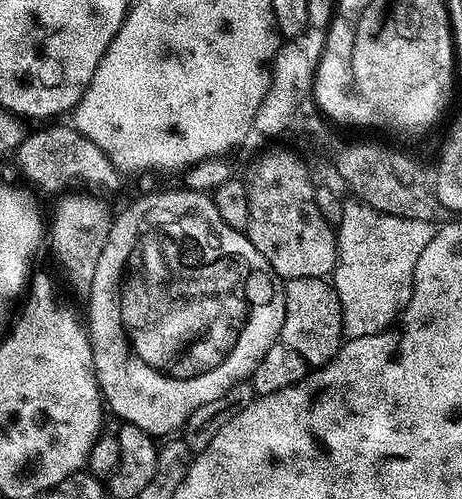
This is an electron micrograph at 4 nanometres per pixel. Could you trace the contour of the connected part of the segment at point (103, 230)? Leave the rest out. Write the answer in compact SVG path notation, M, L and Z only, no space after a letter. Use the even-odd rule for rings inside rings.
M67 191L57 197L53 221L49 223L49 238L68 279L75 285L87 287L93 280L99 253L109 236L113 213L110 213L105 202L99 200L102 198L91 193L79 192L85 194L81 195L75 192Z

